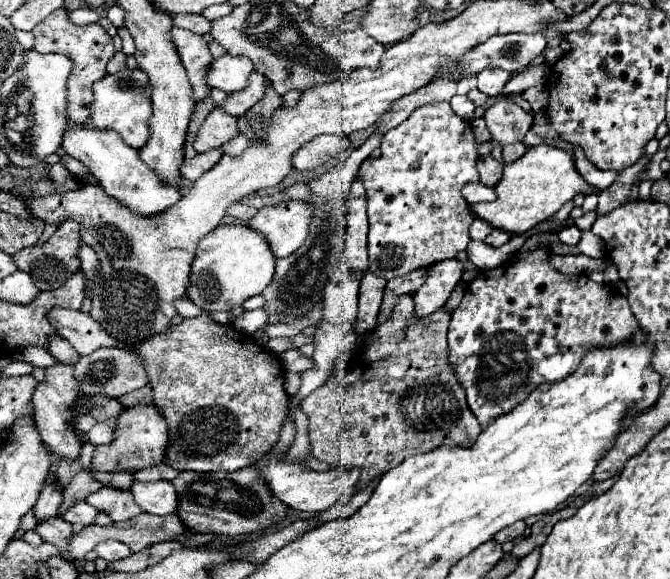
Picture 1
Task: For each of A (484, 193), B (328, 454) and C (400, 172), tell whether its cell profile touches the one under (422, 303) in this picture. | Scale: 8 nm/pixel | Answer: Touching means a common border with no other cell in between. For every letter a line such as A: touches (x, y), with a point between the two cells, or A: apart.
A: apart
B: touches (425, 317)
C: touches (440, 261)

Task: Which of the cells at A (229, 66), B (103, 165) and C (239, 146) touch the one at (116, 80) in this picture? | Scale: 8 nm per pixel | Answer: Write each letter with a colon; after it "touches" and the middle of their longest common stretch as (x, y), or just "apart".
A: apart
B: touches (116, 133)
C: apart

